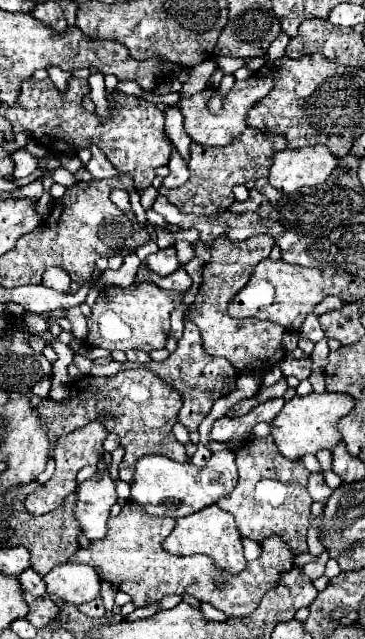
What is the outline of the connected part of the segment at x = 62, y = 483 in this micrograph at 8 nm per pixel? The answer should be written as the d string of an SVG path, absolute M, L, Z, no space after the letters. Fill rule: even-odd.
M92 420L86 426L74 430L72 434L66 434L66 436L58 438L54 454L52 454L52 458L56 462L56 472L48 482L44 482L32 494L26 496L24 504L26 504L28 512L30 514L46 514L46 512L56 510L64 502L64 498L76 490L76 474L78 474L78 470L82 470L84 466L96 466L100 454L104 452L102 450L102 442L104 442L106 436L108 436L106 426L100 420Z

